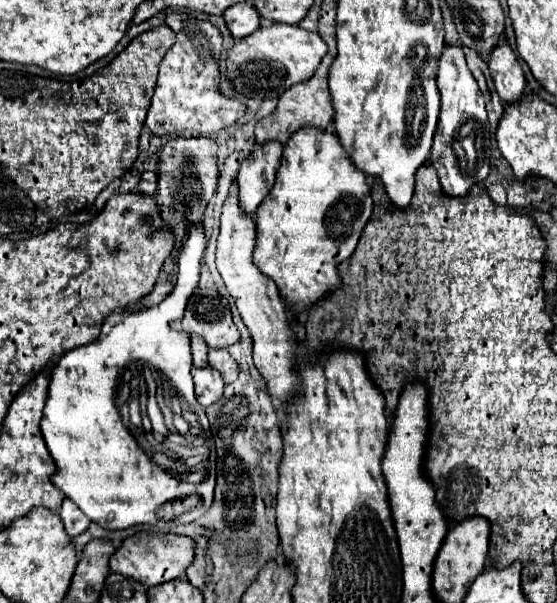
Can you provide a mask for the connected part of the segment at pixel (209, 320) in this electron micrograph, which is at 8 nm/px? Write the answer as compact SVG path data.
M197 288L187 300L185 316L169 326L201 336L209 348L229 348L239 342L239 328L231 320L229 302L215 288Z

